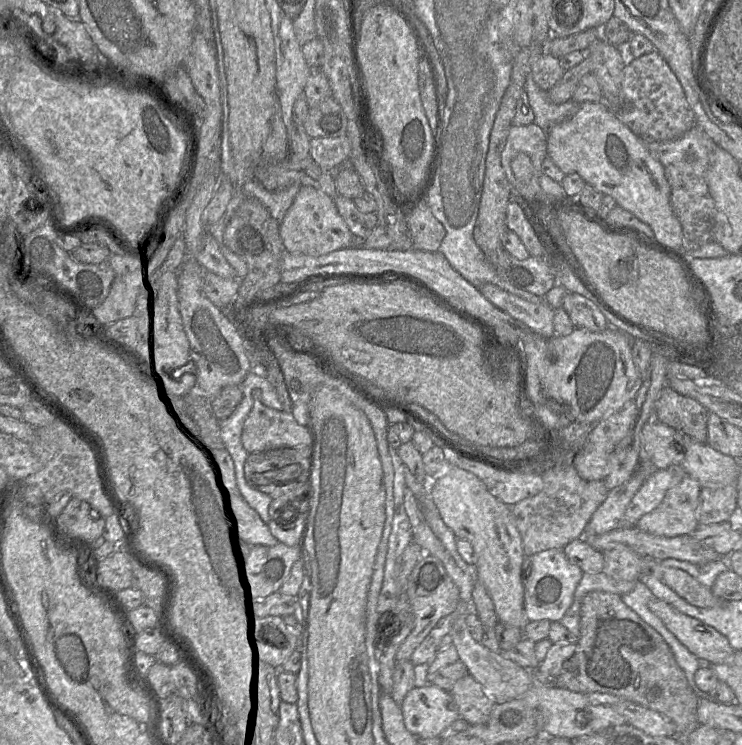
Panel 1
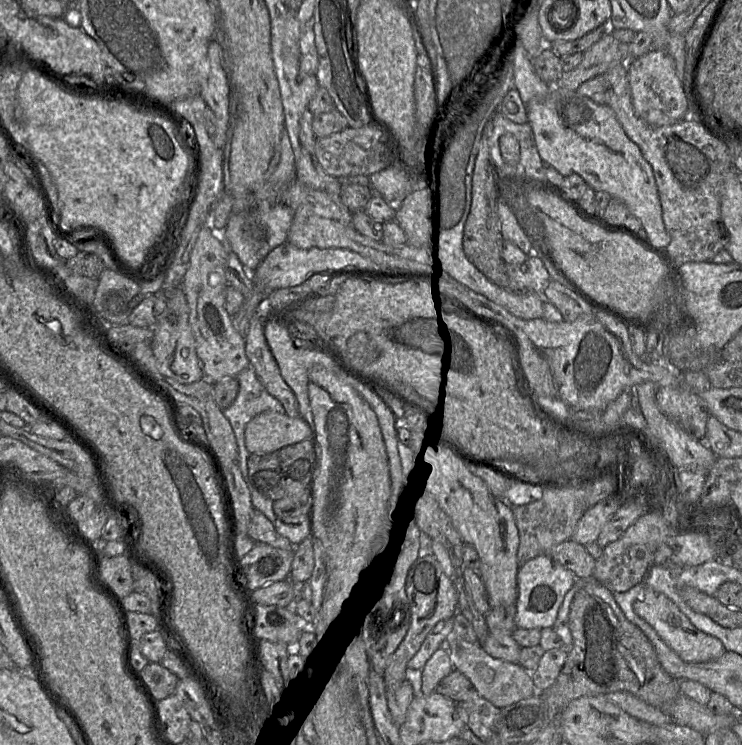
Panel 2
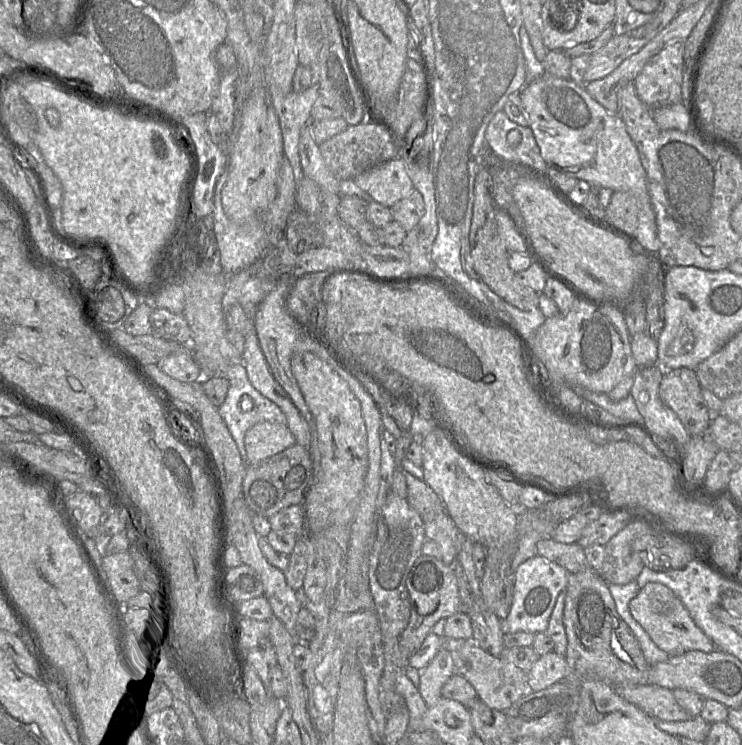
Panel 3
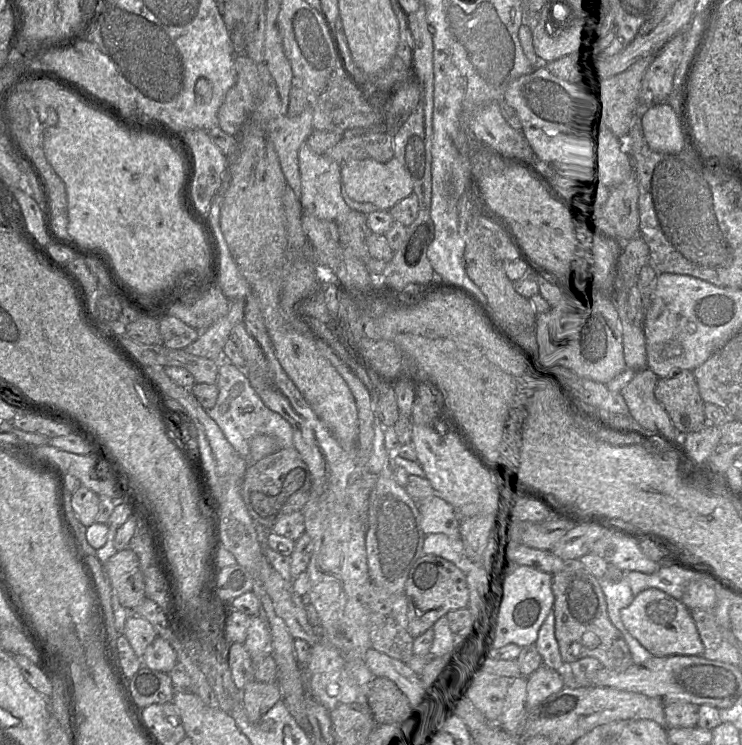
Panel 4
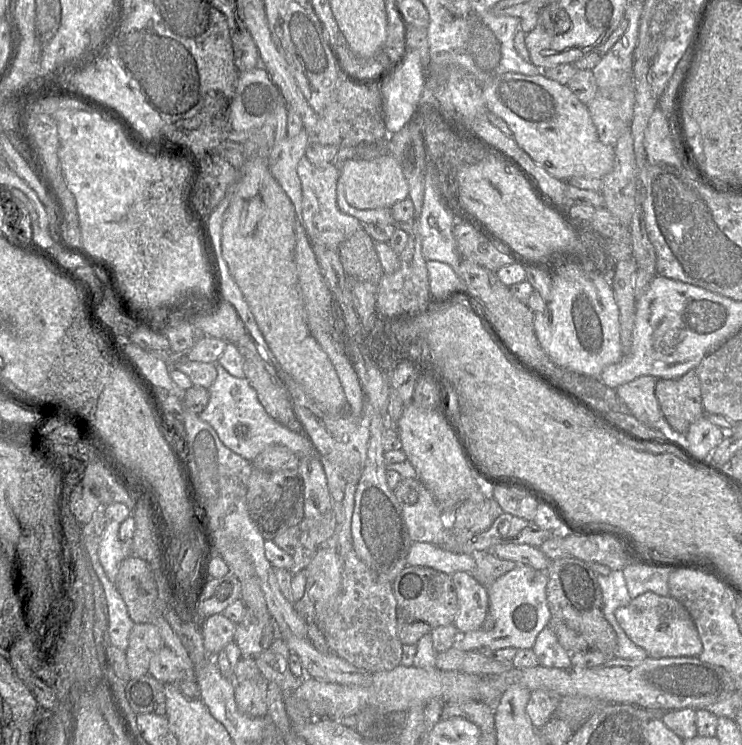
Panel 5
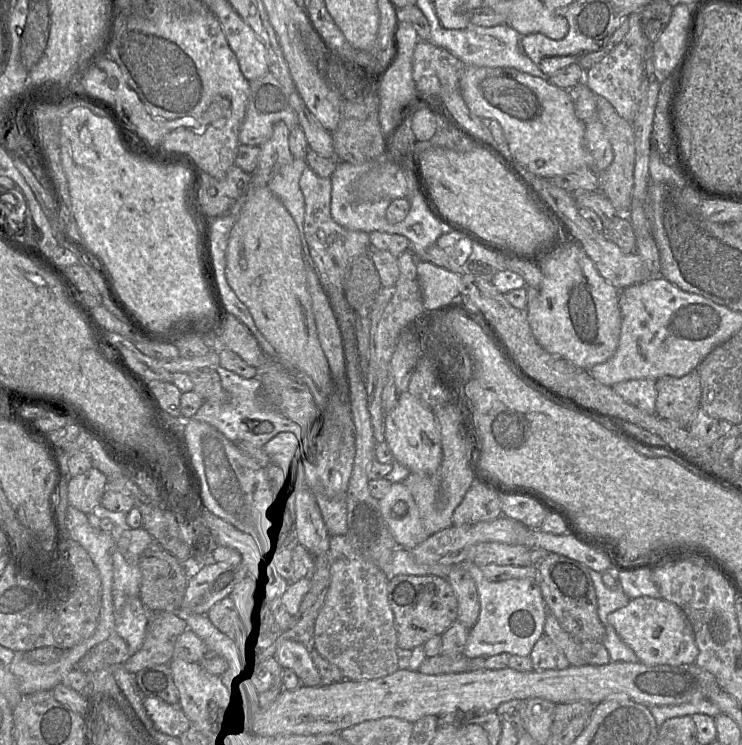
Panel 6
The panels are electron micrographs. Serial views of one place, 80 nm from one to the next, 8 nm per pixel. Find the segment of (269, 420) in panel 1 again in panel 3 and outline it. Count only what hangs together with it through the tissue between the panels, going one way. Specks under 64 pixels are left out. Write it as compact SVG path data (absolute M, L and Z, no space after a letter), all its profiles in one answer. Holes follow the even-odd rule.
M259 422L245 435L245 450L249 464L258 464L296 444L287 424Z

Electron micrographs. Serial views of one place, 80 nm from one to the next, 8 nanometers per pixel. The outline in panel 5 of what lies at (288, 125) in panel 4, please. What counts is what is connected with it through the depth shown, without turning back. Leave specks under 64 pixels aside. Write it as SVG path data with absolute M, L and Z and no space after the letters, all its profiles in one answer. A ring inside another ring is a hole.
M303 127L297 136L286 137L276 144L268 158L270 173L289 198L301 225L302 187L297 168L309 144L310 137Z

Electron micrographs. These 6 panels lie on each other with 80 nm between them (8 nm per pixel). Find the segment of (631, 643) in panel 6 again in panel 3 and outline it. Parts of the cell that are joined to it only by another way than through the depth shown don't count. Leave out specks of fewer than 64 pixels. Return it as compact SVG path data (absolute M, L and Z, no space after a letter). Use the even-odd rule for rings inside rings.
M660 583L646 584L630 601L629 610L652 641L670 656L689 651L709 653L716 649L712 640L696 626L680 599L669 588Z

